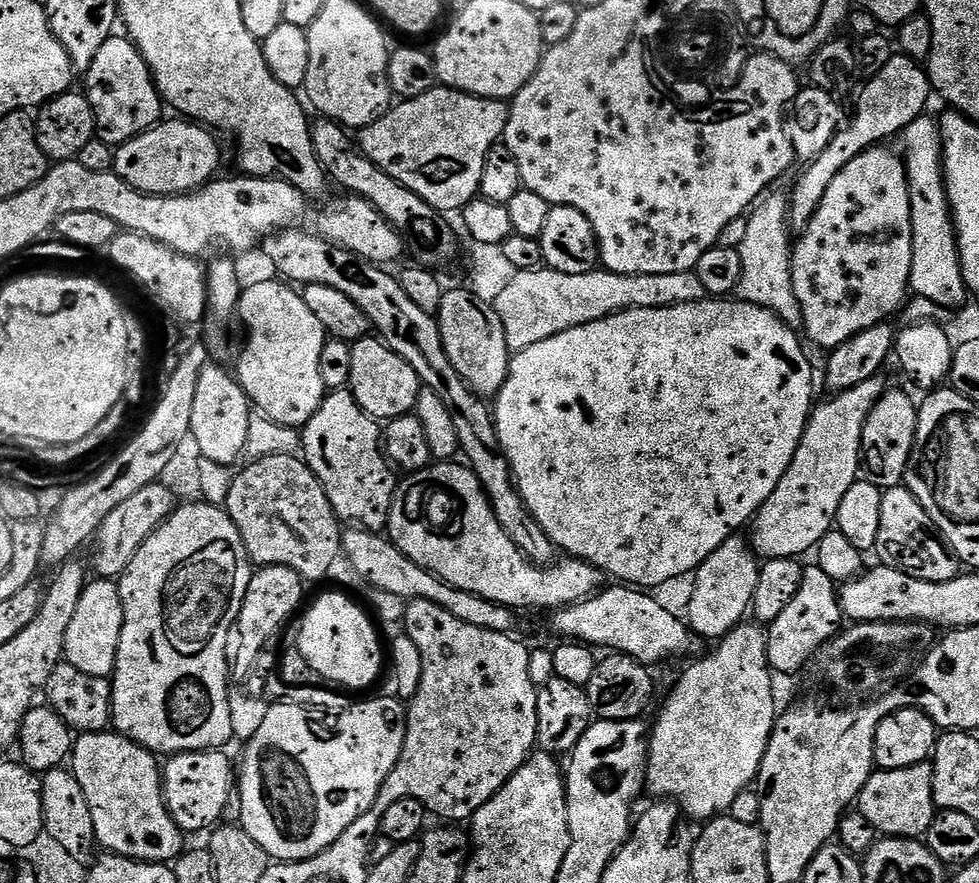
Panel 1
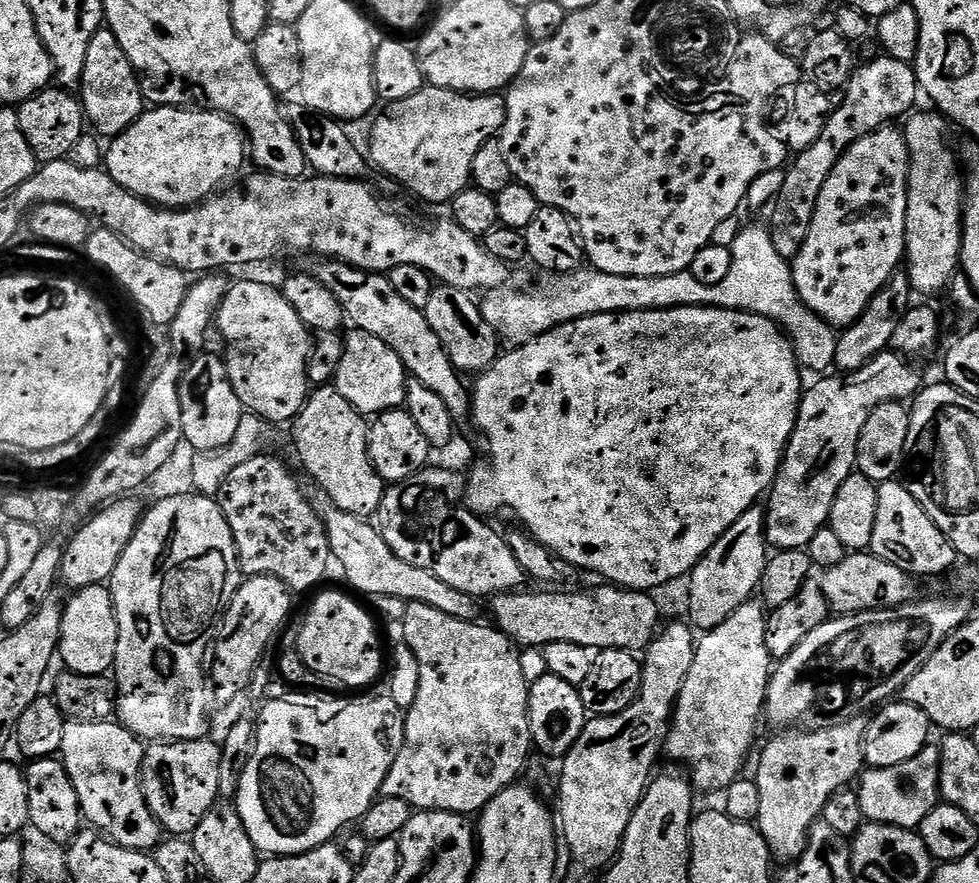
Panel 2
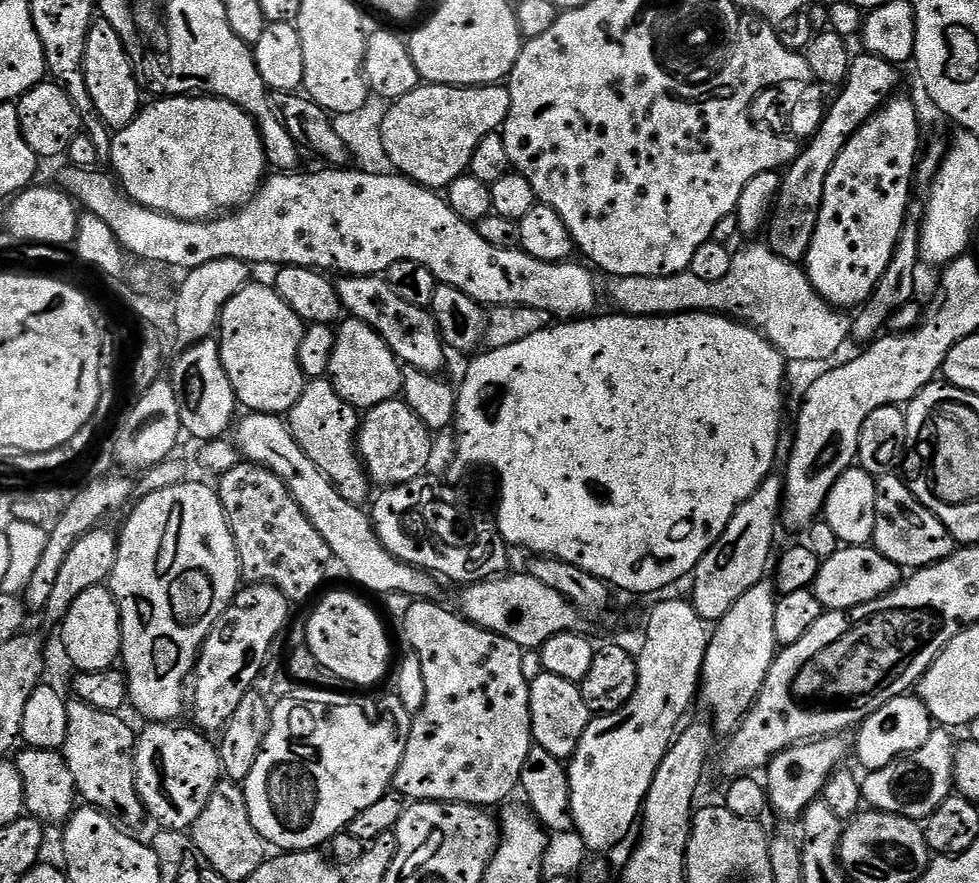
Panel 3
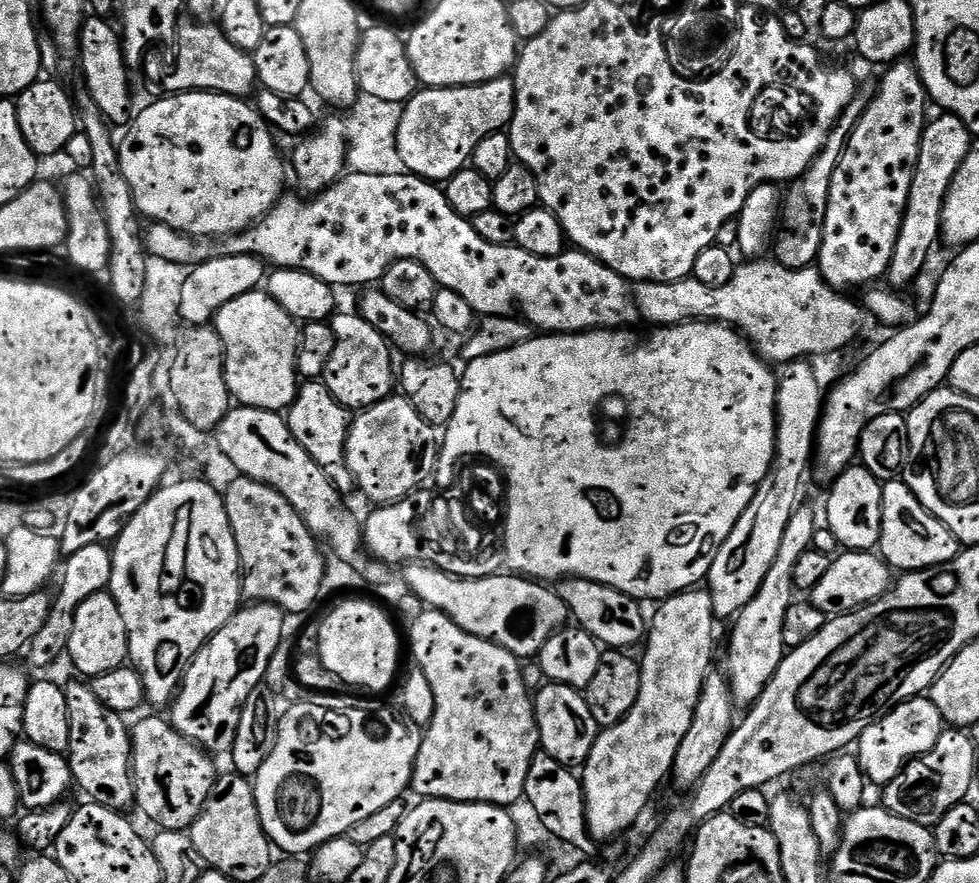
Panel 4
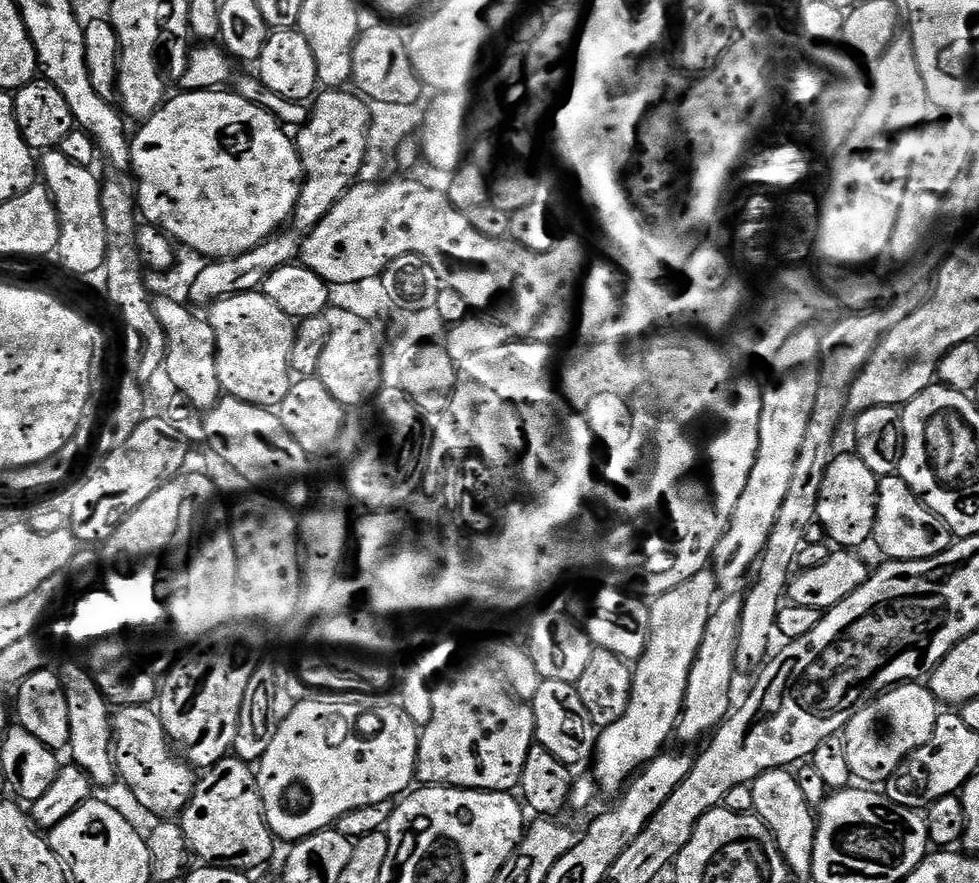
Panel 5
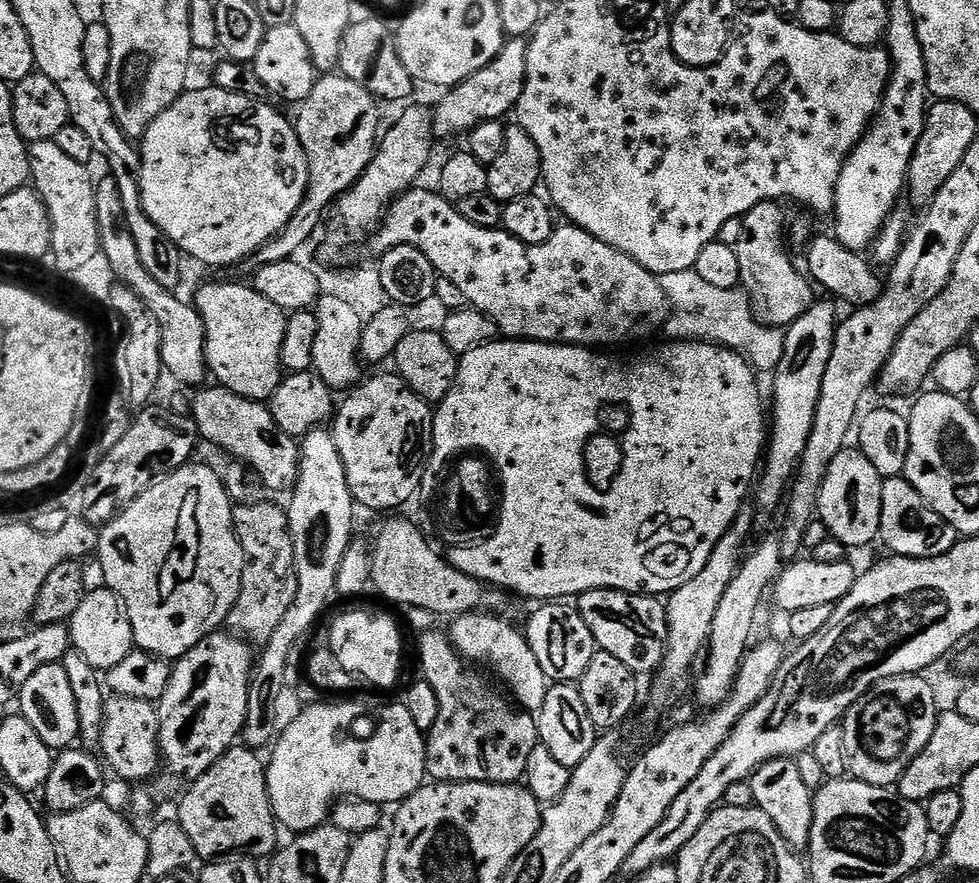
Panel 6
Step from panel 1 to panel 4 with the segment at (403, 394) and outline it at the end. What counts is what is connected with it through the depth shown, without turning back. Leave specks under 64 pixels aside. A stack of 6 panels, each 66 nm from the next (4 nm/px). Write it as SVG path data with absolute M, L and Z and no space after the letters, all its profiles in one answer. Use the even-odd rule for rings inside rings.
M337 311L330 323L334 330L334 354L330 354L330 362L326 362L322 377L330 394L334 394L337 402L349 410L369 408L393 395L398 376L394 364L392 368L393 349L384 335L374 330L374 326L370 326L370 322L363 320L355 311Z

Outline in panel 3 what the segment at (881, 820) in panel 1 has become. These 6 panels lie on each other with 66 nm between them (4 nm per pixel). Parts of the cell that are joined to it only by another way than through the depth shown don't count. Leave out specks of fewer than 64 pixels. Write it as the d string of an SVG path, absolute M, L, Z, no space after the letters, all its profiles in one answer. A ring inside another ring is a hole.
M933 730L930 738L916 752L900 757L890 766L868 772L863 777L863 803L869 809L888 812L892 816L905 816L923 822L944 799L953 795L953 768L955 766L953 733L948 730Z

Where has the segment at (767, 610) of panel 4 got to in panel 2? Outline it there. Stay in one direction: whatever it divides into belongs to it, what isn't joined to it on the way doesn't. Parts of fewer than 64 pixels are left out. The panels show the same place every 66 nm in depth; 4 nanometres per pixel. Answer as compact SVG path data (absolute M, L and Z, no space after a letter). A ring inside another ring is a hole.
M749 602L738 606L722 626L705 631L699 637L694 662L672 714L666 741L666 756L672 760L685 760L693 789L700 792L723 793L736 780L741 779L744 759L756 740L756 727L766 712L768 681L774 671L774 657L768 652L766 630L769 613L763 603Z

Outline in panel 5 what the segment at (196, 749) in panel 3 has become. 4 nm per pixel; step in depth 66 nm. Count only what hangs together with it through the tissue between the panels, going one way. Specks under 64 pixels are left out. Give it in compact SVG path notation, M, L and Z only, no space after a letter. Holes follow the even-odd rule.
M130 706L119 709L112 718L114 733L114 755L116 757L116 771L119 779L124 780L126 787L132 791L132 796L148 812L160 816L156 818L176 818L184 811L184 807L192 800L196 792L198 779L197 769L193 768L187 760L181 758L174 751L168 739L166 730L160 721L159 711L152 706Z

